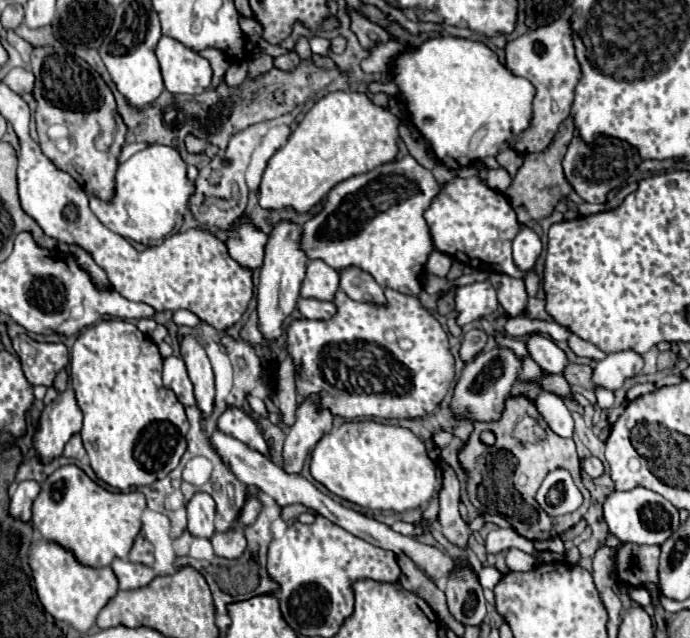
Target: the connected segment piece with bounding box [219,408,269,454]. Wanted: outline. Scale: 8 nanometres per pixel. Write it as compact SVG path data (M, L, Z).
M229 408L227 412L223 412L219 416L219 430L239 438L241 442L249 444L251 448L259 450L262 454L269 452L269 446L267 446L265 438L257 432L255 422L249 416L245 416L241 410L237 410L237 408Z

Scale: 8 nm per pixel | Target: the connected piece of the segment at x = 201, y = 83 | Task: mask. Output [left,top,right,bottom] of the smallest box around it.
[157,36,211,94]

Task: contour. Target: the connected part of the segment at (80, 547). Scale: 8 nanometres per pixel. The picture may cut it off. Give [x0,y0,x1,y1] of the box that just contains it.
[31,464,145,568]

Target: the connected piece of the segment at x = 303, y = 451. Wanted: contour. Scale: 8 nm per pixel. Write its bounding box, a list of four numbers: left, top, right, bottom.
[283,394,333,472]

